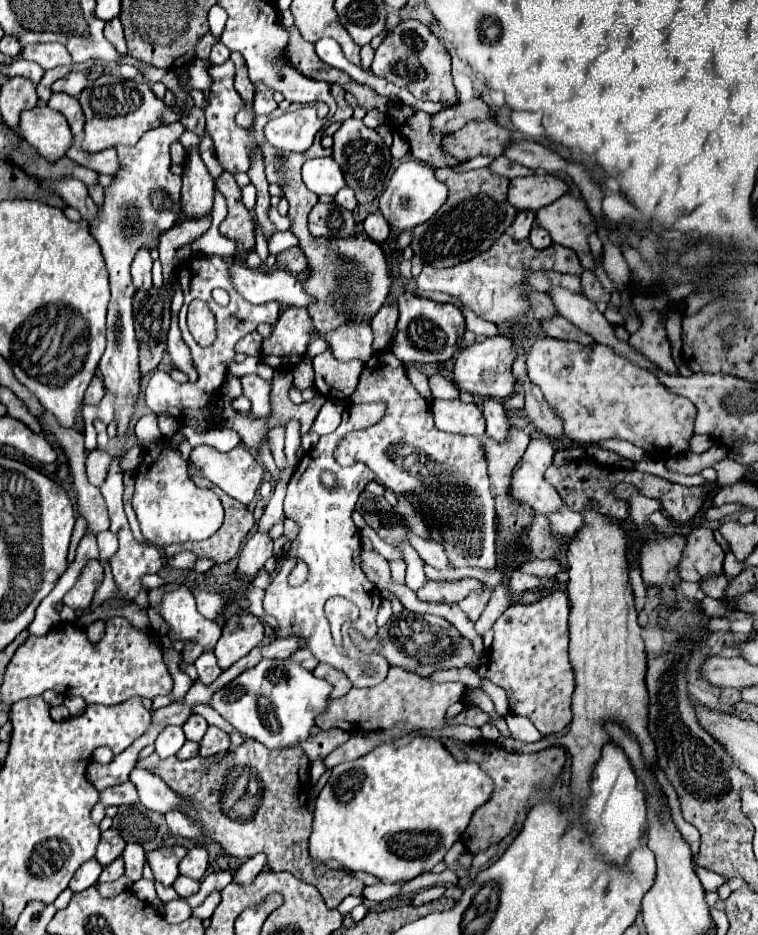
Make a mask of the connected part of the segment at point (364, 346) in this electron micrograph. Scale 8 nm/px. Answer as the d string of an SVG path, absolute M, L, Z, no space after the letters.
M350 323L350 327L338 327L336 335L330 333L326 341L336 351L336 359L364 359L364 363L372 357L372 331L368 323Z

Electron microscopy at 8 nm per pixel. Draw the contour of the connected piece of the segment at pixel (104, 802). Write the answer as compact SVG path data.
M130 781L124 785L118 785L118 787L110 787L104 793L100 793L100 801L96 803L96 807L92 811L92 821L100 823L100 819L104 817L104 809L108 805L128 805L128 803L136 803L136 801L138 801L138 793Z

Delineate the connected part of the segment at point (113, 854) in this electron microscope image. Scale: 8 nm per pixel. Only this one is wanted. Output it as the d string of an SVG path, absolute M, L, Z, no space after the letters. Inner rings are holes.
M108 829L108 831L102 833L94 857L96 857L96 861L98 861L102 867L106 867L106 865L110 865L116 857L122 855L124 845L126 845L126 843L124 843L124 839L120 837L120 833L118 833L116 829Z

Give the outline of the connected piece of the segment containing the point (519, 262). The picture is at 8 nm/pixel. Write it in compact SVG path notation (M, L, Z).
M504 233L488 251L476 255L466 263L458 263L450 269L432 269L424 267L416 277L416 285L422 291L440 291L452 297L458 297L466 307L470 307L478 317L490 323L516 323L524 321L524 315L530 313L530 303L520 295L520 283L524 283L526 269L546 271L554 269L558 273L580 275L584 267L578 261L578 255L562 245L550 245L546 249L534 249L528 239L516 241L512 235Z

